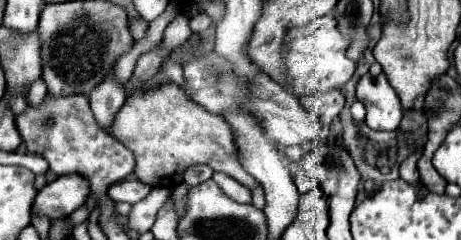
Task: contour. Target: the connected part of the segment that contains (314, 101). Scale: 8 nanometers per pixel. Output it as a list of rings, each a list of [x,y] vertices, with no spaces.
[[[331,90],[331,92],[317,92],[313,96],[305,96],[301,98],[301,104],[307,108],[307,110],[319,110],[321,112],[321,118],[323,118],[323,124],[329,126],[331,120],[335,116],[339,116],[339,112],[343,110],[345,106],[345,96],[337,90]]]

